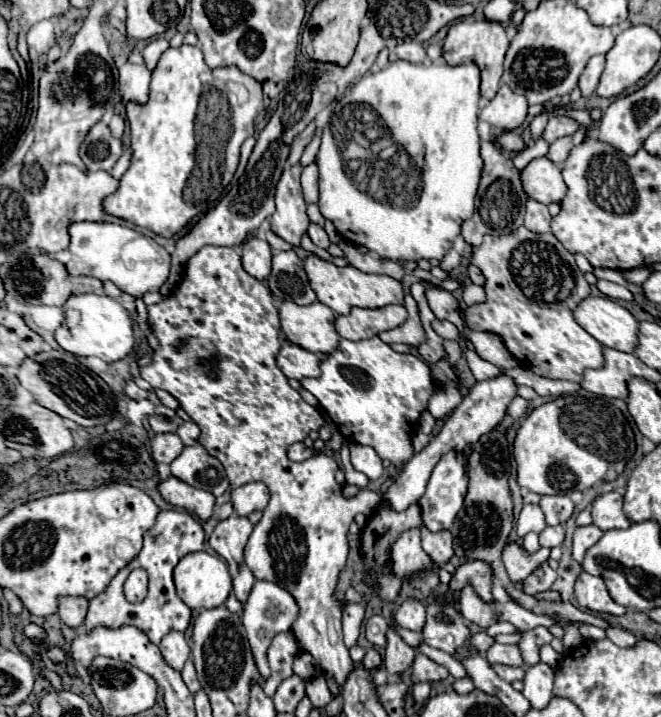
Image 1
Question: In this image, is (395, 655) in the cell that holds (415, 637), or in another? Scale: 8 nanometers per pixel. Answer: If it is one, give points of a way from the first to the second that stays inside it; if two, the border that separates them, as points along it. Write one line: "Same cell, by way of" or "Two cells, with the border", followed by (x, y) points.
Two cells, with the border (396, 626), (396, 631), (400, 634), (400, 637), (402, 637), (402, 639), (408, 645), (410, 645), (410, 647), (413, 647), (415, 650), (417, 650)

